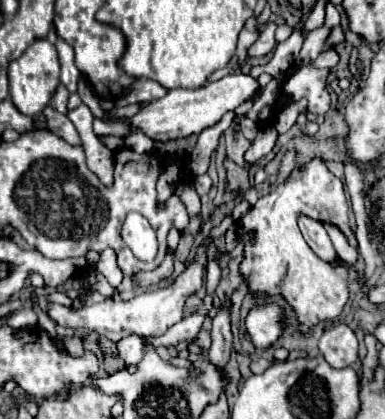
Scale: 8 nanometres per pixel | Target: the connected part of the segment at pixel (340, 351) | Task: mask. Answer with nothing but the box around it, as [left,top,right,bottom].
[318,324,358,370]

